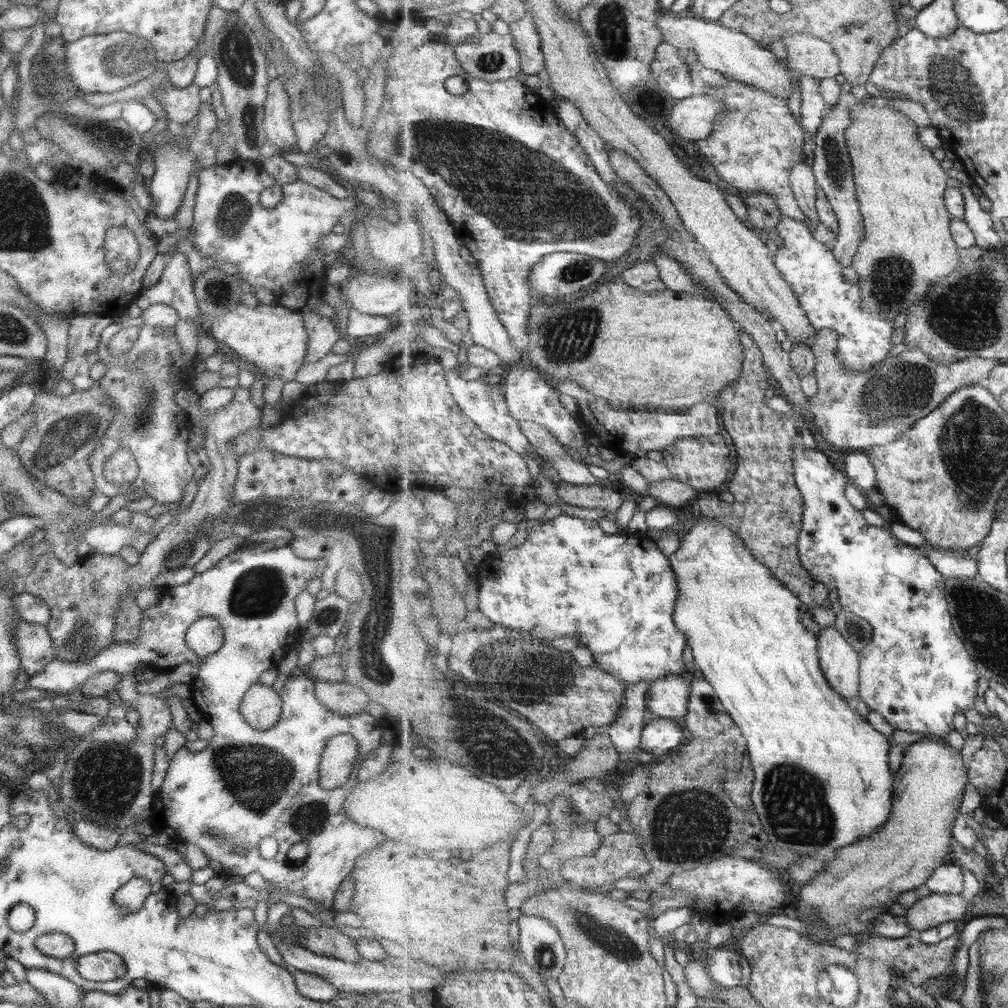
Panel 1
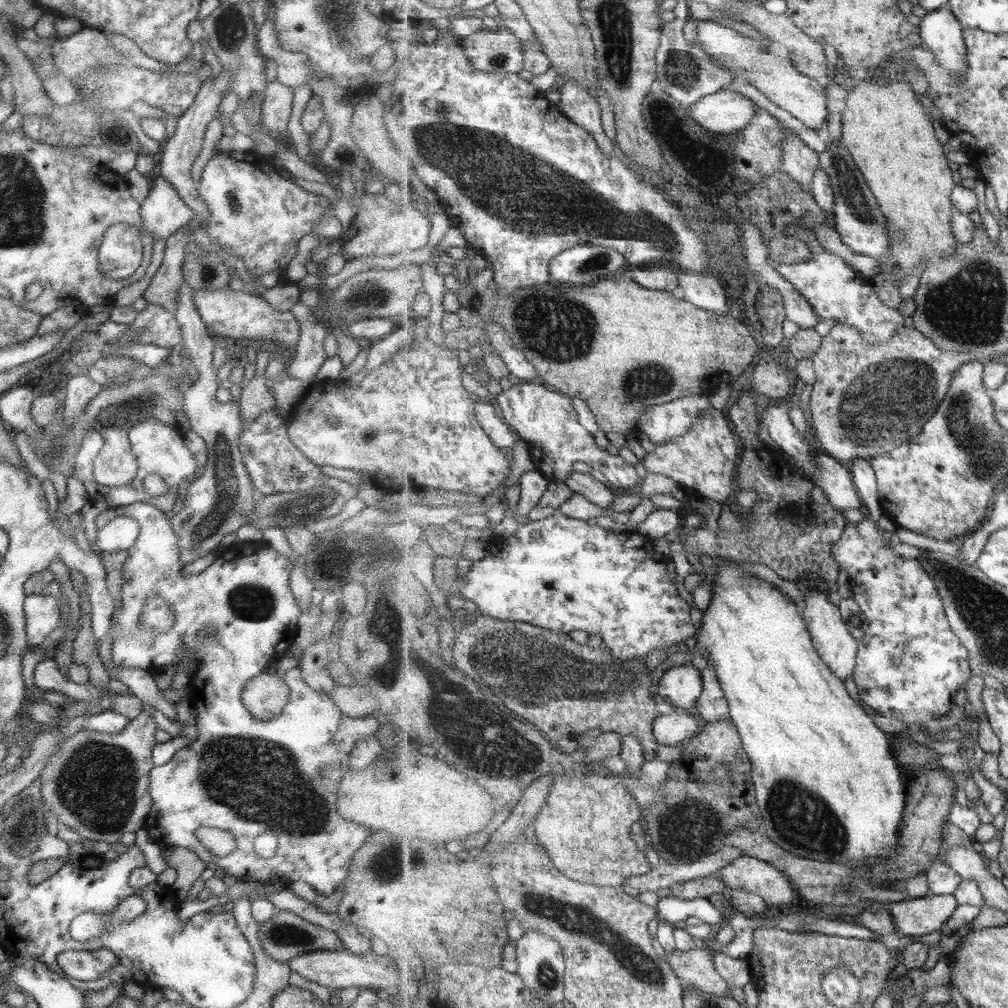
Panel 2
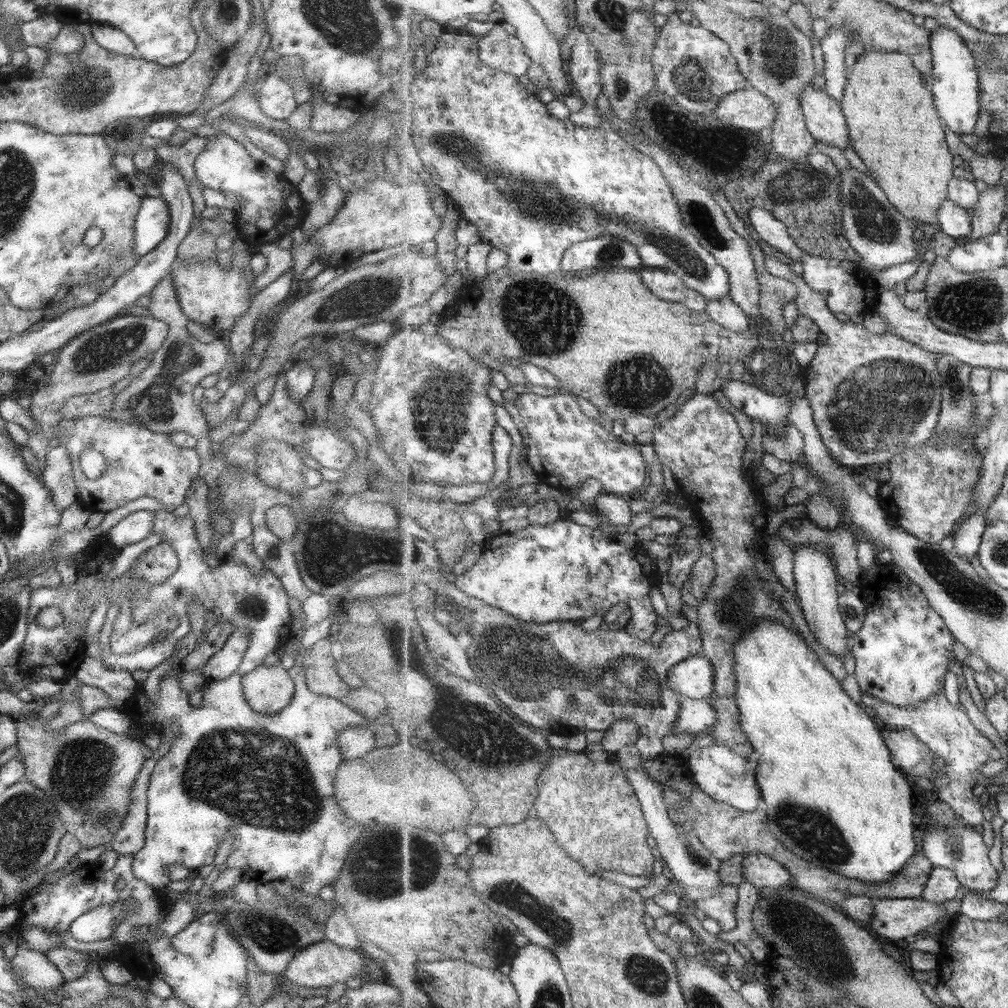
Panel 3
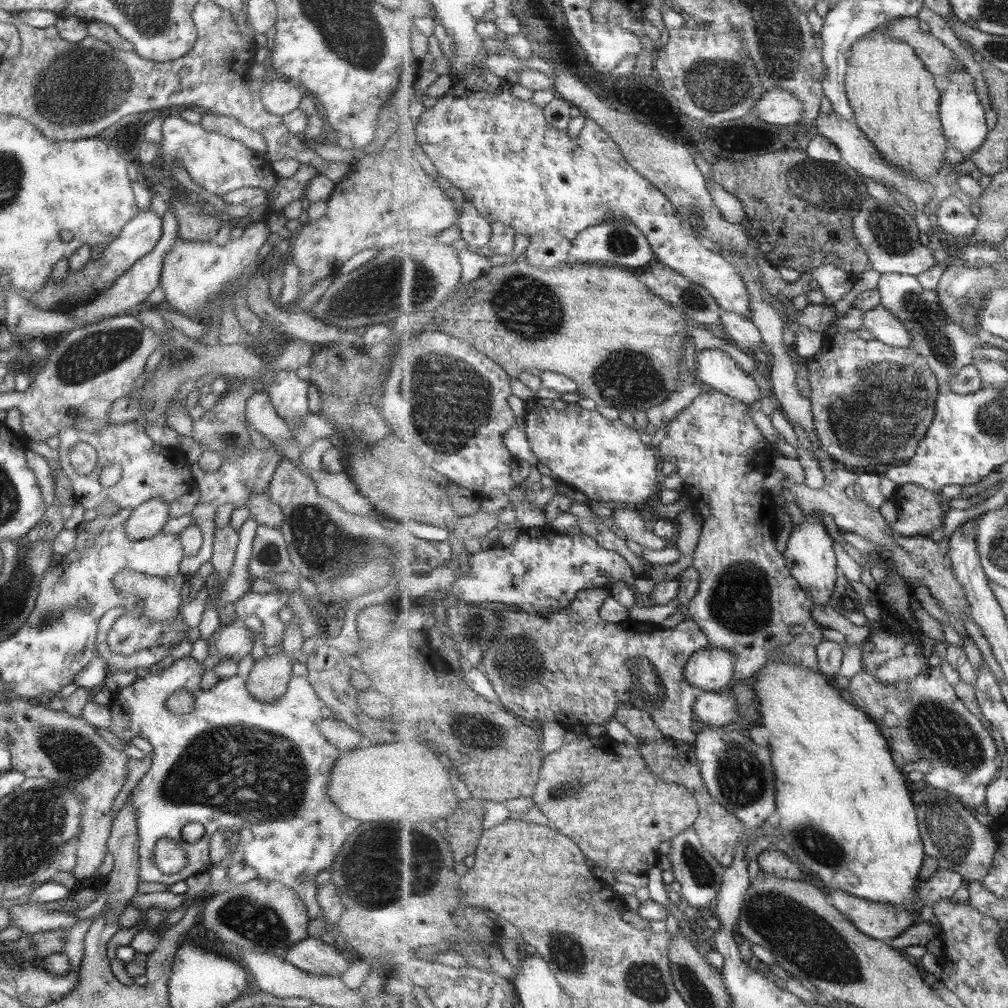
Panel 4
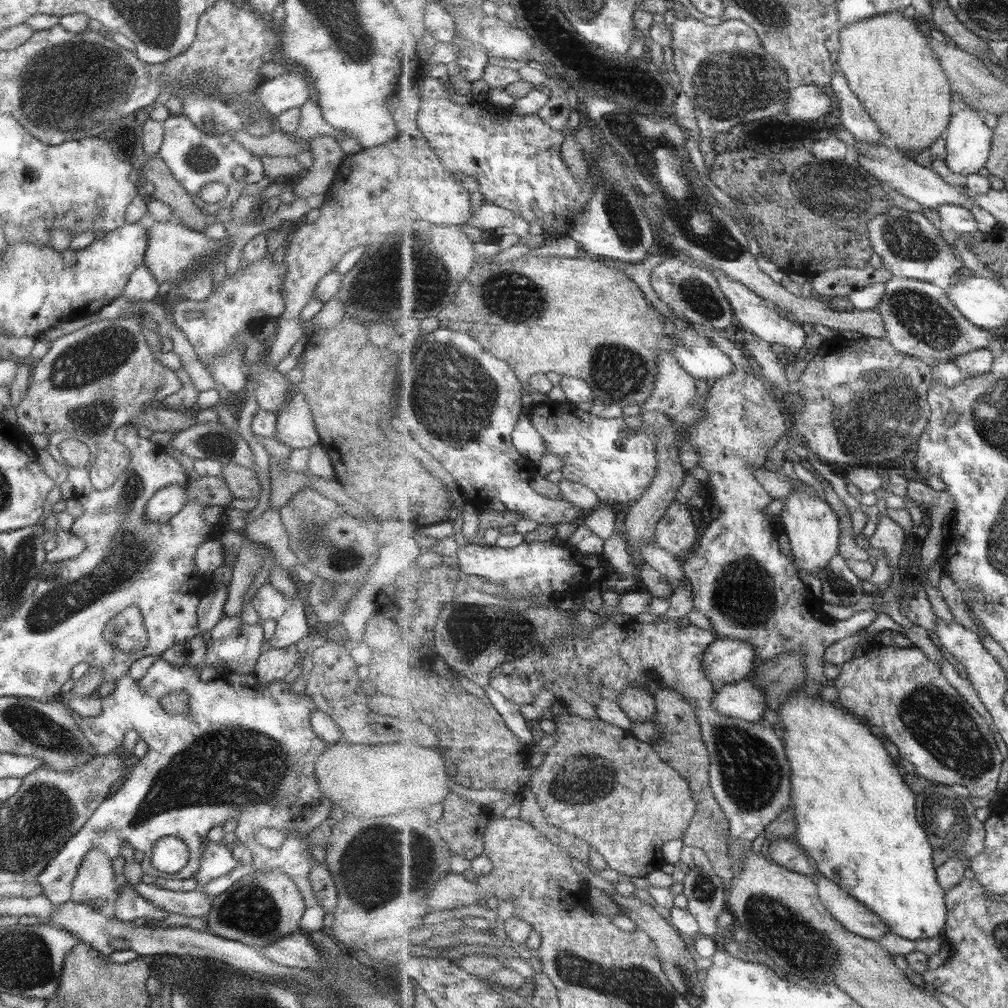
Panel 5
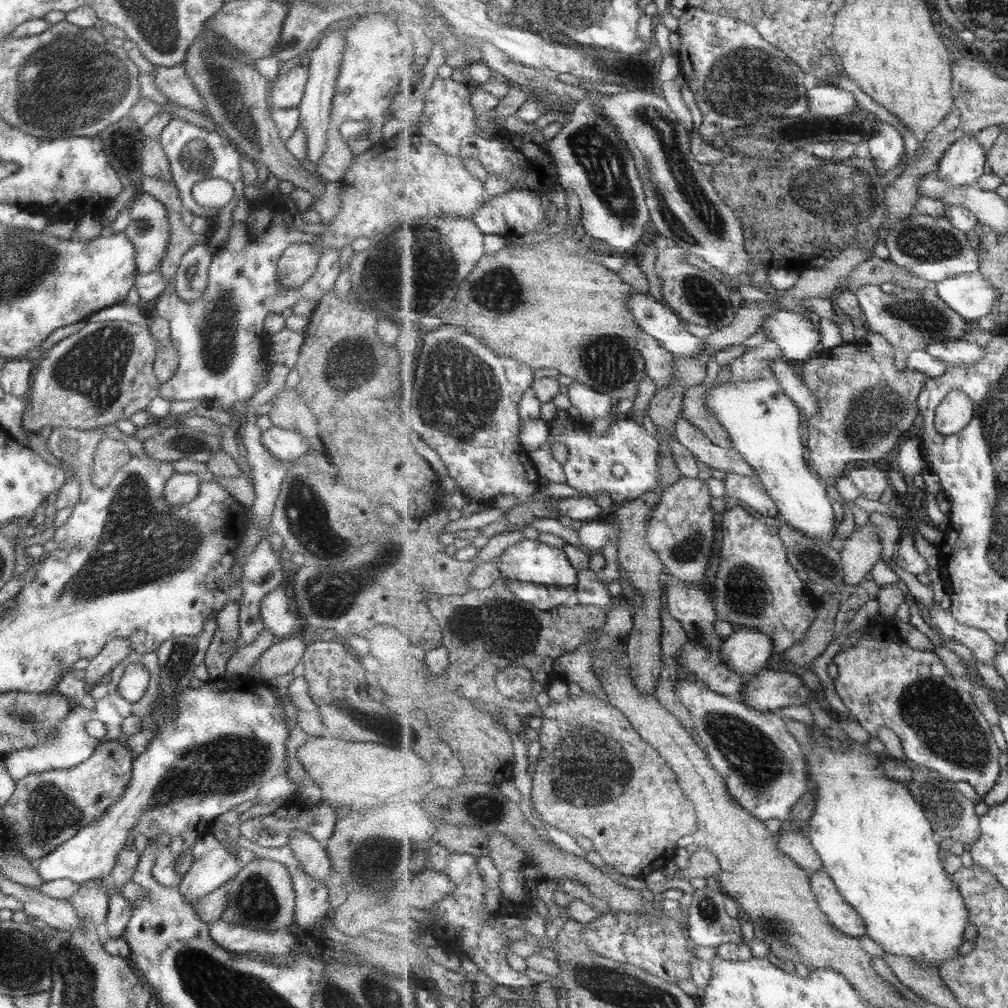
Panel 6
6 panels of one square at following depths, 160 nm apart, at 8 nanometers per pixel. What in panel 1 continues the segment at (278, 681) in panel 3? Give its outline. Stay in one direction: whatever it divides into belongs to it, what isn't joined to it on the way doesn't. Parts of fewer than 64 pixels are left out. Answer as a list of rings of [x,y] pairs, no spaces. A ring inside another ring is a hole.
[[[253,683],[238,704],[239,714],[255,730],[271,728],[279,718],[281,701],[271,687]]]

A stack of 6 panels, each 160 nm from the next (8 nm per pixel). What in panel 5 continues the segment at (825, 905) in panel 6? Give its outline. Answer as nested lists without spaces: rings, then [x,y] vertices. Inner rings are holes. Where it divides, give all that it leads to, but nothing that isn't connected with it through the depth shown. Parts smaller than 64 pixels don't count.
[[[820,875],[817,876],[817,884],[822,901],[851,932],[876,941],[892,932],[882,916],[851,896],[842,885]]]

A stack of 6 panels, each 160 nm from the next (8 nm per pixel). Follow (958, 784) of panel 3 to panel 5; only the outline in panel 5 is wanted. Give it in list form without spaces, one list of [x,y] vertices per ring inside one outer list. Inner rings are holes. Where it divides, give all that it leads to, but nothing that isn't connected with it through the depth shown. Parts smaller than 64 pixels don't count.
[[[873,644],[867,654],[841,665],[840,675],[834,681],[839,692],[837,704],[855,713],[872,728],[883,728],[897,746],[899,755],[915,767],[918,776],[943,785],[963,785],[971,797],[987,798],[998,790],[1003,754],[997,748],[991,728],[983,716],[953,688],[953,684],[949,684],[939,665],[931,662],[923,650],[913,645]]]

